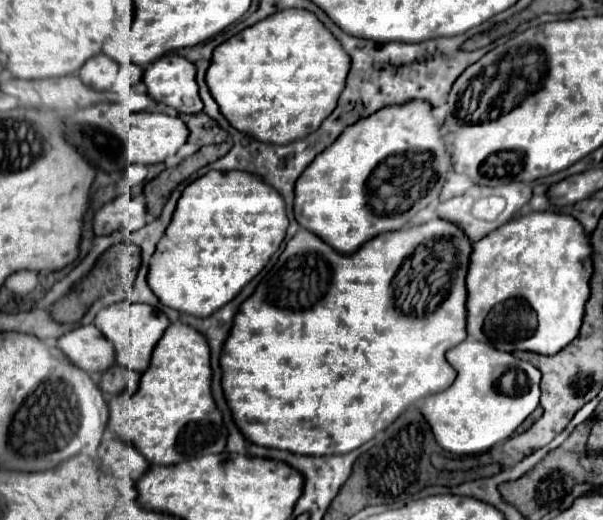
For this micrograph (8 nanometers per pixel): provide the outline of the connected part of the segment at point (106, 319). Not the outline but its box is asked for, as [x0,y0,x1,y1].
[95,302,169,374]

